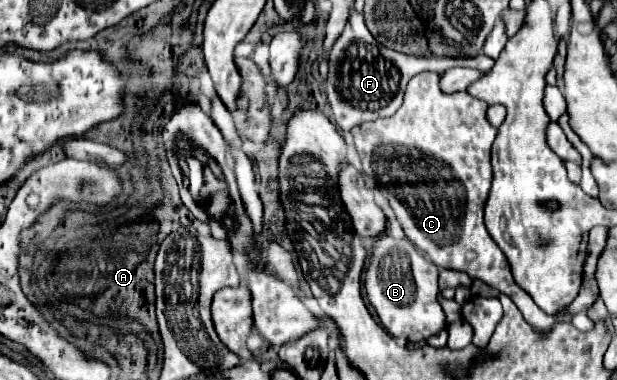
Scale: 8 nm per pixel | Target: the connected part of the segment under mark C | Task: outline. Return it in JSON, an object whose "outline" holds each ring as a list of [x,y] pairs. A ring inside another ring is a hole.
{"outline":[[[424,71],[410,79],[406,95],[404,95],[404,103],[396,111],[394,117],[378,119],[362,127],[356,127],[352,131],[354,147],[364,167],[368,169],[368,173],[376,179],[378,187],[388,193],[390,207],[394,209],[396,219],[400,221],[406,237],[418,249],[422,249],[436,267],[466,271],[470,277],[482,279],[490,287],[508,295],[518,305],[524,319],[530,321],[536,329],[548,331],[554,325],[554,317],[538,309],[538,305],[530,299],[530,295],[514,283],[510,265],[506,263],[504,253],[500,253],[500,247],[494,243],[494,239],[488,235],[484,227],[484,203],[488,199],[490,183],[492,183],[490,147],[498,131],[496,127],[488,123],[486,109],[488,105],[484,101],[472,97],[466,91],[444,93],[440,89],[440,73]]]}

